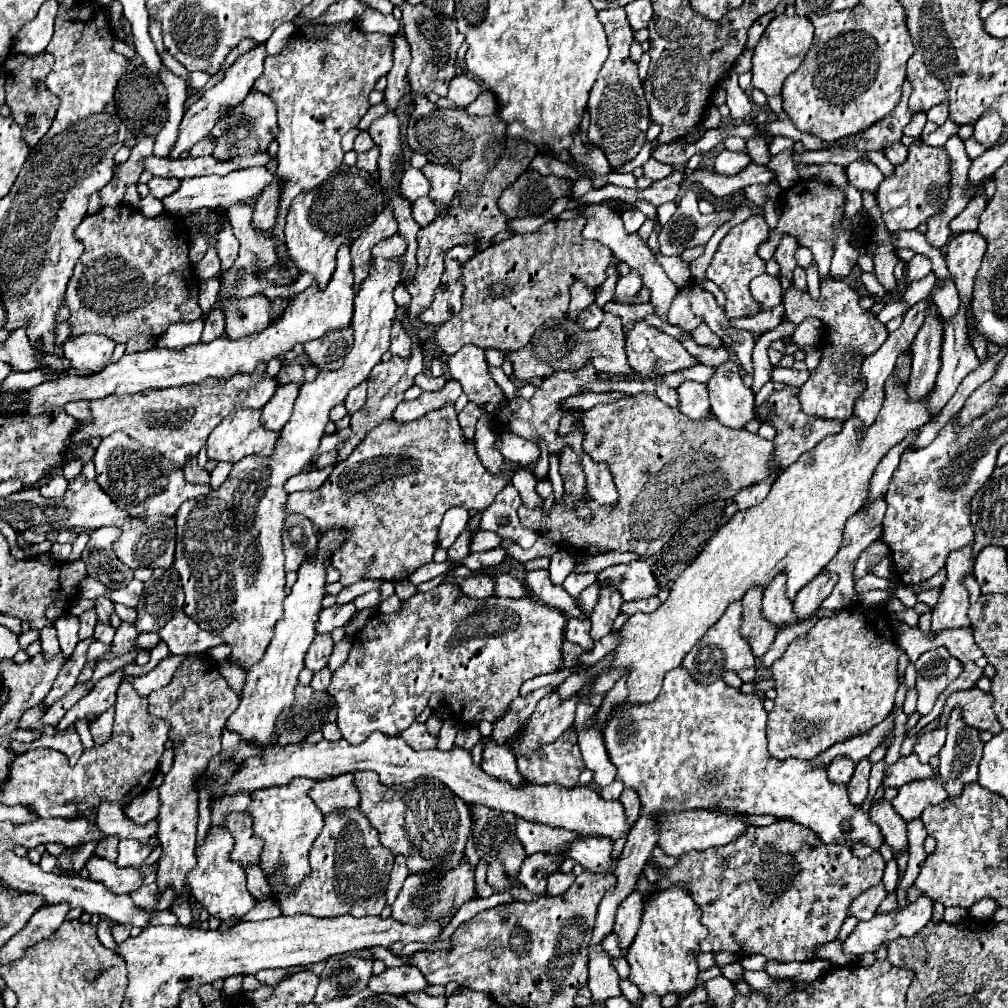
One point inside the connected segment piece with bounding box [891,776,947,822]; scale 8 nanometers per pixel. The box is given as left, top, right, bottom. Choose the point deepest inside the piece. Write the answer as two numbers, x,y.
912,798

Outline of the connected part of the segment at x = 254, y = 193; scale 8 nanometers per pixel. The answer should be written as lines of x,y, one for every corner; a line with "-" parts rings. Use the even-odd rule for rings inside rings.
267,168
235,170
227,176
187,178
187,180
181,180
181,186
177,188
175,194
167,196
167,200
161,200
161,202
167,212
177,216
189,216
189,212
195,212
199,208
229,208
235,202
247,202
251,198
257,198
271,180
273,180
273,174

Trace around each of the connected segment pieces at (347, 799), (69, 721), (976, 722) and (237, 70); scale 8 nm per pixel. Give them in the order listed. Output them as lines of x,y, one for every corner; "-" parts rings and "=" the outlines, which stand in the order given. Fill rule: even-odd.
335,776
335,780
317,780
309,796
323,814
345,808
357,808
359,804
359,792
353,784
353,776
=
115,670
113,674
101,678
87,696
83,696
71,710
67,710
67,714
59,722
61,730
67,730
77,720
89,720
89,714
103,714
105,710
109,710
115,704
115,692
121,680
123,670
=
969,688
963,692
951,694
947,698
943,714
939,716
937,728
947,726
947,718
955,706
963,708
963,718
969,726
973,726
977,730
991,730
993,734
997,734
1001,730
1001,724
993,712
993,696
989,692
983,692
977,688
=
257,44
253,46
249,52
245,52
233,66
229,66
225,70
225,76
221,82
217,82
213,88
209,88
195,104
191,104
187,110
185,110
185,116
183,116
183,122
181,122
181,128
179,128
179,140
171,152
171,158
179,158
181,152
189,150
193,144
197,144
199,140
207,138
209,132
213,130
213,126
219,122
223,110
231,110
235,108
239,102
245,100
245,96
251,92
251,86
255,84
255,80
261,76
263,72
263,64
265,64
265,58
267,58
267,52
265,52
265,44

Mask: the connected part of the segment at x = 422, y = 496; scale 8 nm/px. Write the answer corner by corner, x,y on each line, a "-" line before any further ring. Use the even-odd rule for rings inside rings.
447,404
415,422
403,424
387,420
379,424
379,428
373,428
373,432
365,436
365,440
351,452
347,460
335,464
331,478
319,490
289,494
287,514
299,512
307,516
317,532
325,532
335,526
349,530
347,542
331,556
331,564
341,572
343,586
353,584
359,578
399,582
433,560
433,552
437,548
437,530
443,514
449,508
463,506
481,512
493,504
499,488
505,488
517,470
517,466
505,462
499,474
489,474
475,452
475,444
463,438
453,404

